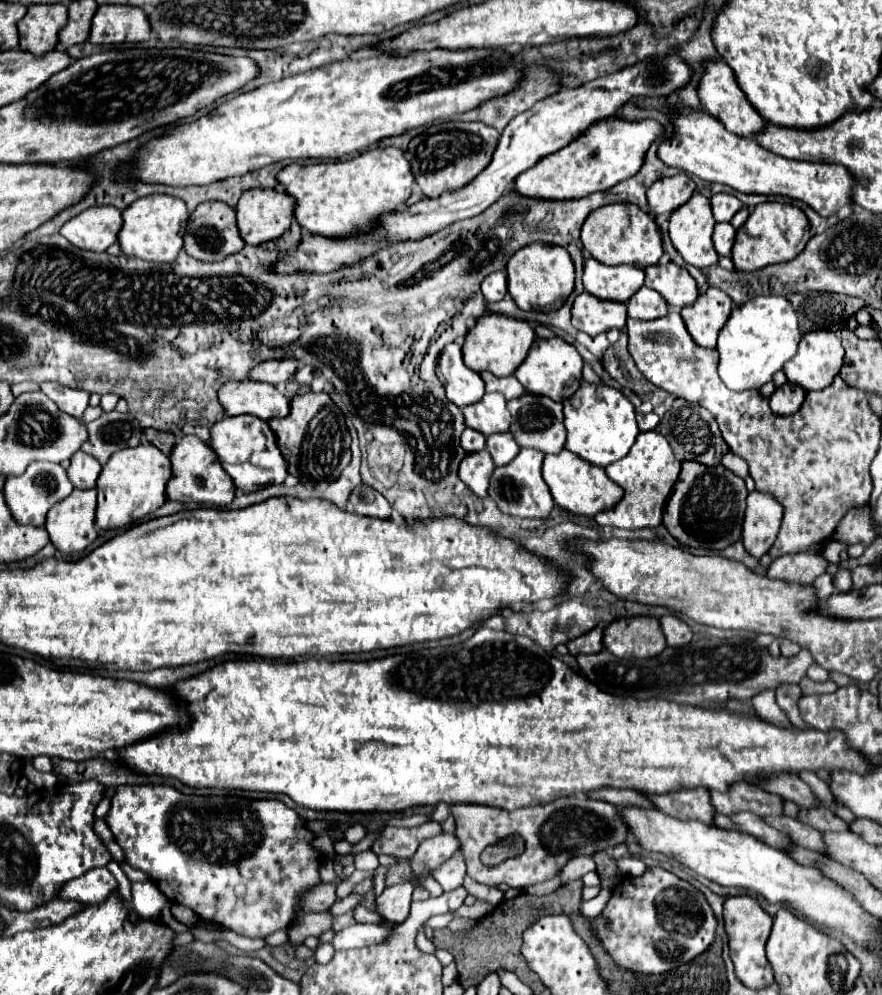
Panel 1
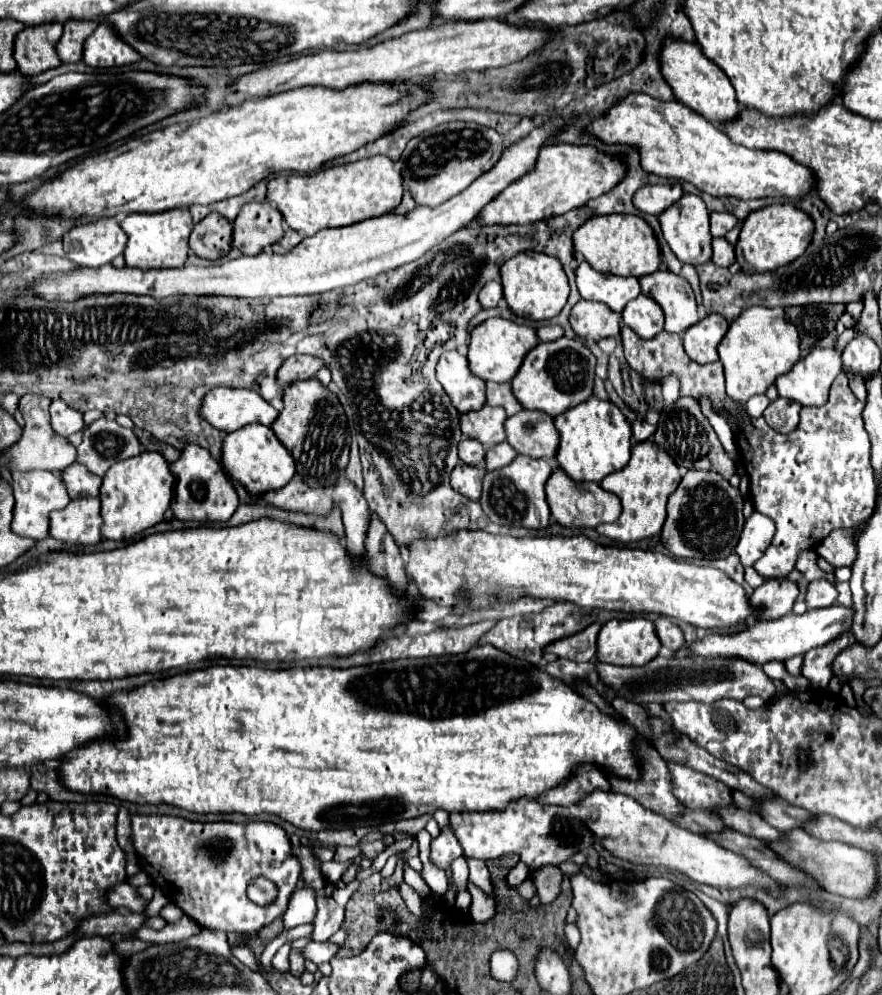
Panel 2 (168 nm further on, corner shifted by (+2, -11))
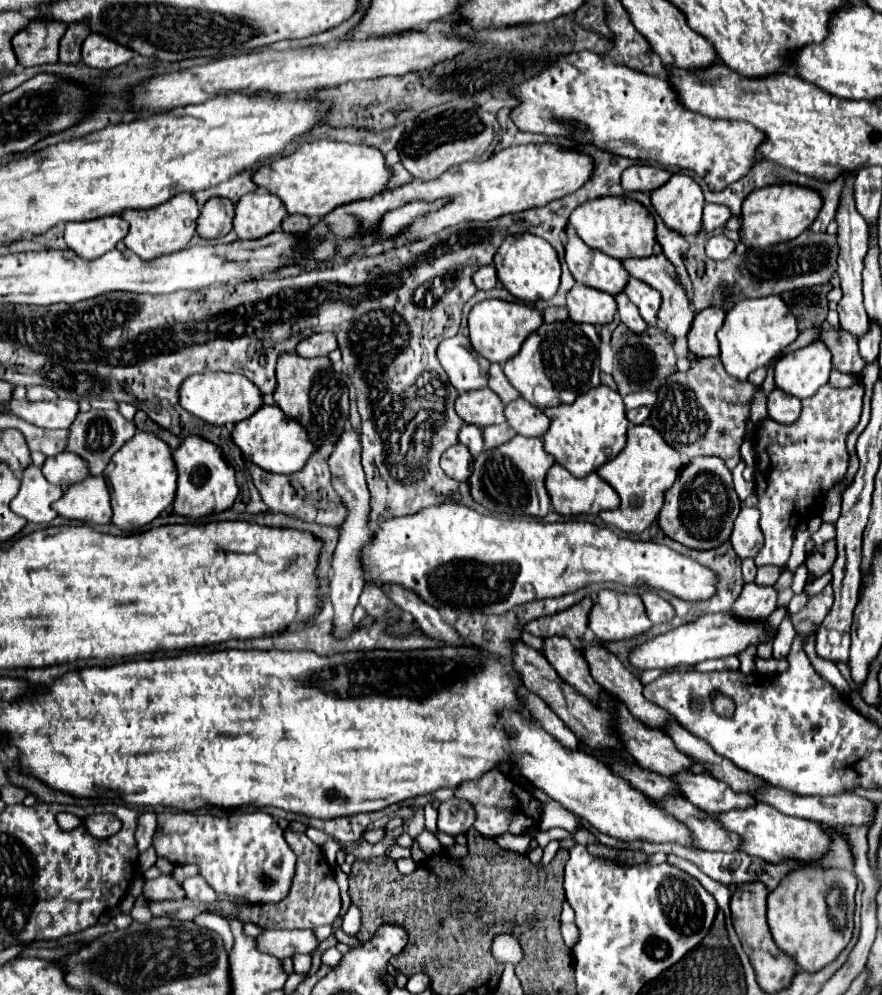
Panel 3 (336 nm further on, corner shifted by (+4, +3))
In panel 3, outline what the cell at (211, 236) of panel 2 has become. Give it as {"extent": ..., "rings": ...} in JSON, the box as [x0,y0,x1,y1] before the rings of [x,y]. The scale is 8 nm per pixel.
{"extent":[197,198,235,240],"rings":[[[211,198],[201,208],[201,214],[197,218],[197,234],[207,240],[223,238],[233,228],[233,216],[235,206],[231,204],[231,200]]]}

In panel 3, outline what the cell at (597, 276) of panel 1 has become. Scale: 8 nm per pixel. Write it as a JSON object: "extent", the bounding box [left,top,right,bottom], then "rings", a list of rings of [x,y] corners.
{"extent":[565,234,629,296],"rings":[[[577,234],[565,240],[565,262],[577,282],[609,292],[611,296],[619,294],[629,280],[619,260],[589,248]]]}

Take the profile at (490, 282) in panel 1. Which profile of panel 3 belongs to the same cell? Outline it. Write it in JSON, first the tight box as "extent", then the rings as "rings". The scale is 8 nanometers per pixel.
{"extent":[473,266,497,290],"rings":[[[479,266],[473,274],[473,284],[479,290],[491,290],[497,284],[497,272],[495,266]]]}

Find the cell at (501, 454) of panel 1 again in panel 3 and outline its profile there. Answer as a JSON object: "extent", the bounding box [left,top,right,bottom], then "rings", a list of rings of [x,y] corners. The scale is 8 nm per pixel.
{"extent":[483,424,517,448],"rings":[[[495,424],[495,426],[487,426],[483,430],[483,438],[485,438],[485,448],[495,448],[499,444],[505,444],[507,440],[511,440],[517,432],[511,430],[509,424]]]}

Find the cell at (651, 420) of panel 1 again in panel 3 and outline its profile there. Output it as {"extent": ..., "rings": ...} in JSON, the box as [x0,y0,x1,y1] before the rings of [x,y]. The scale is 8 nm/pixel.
{"extent":[627,406,649,424],"rings":[[[639,406],[635,410],[627,410],[627,420],[631,424],[643,424],[643,422],[647,422],[647,418],[649,418],[649,408],[645,408],[645,406]]]}

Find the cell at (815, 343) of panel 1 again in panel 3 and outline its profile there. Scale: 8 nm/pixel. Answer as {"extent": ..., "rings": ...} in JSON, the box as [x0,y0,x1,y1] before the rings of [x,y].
{"extent":[775,342,831,400],"rings":[[[813,342],[781,356],[775,364],[775,386],[799,400],[811,398],[827,384],[831,354],[823,342]]]}

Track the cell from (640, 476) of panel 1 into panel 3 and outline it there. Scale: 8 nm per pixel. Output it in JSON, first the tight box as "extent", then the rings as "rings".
{"extent":[597,424,681,534],"rings":[[[649,424],[629,426],[627,444],[615,460],[603,464],[597,474],[603,478],[621,498],[621,506],[609,512],[601,512],[601,520],[629,534],[639,534],[651,526],[663,506],[663,494],[675,482],[681,470],[681,456],[675,452]]]}

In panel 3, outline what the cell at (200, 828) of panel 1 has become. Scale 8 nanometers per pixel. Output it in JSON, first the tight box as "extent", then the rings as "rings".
{"extent":[153,812,295,904],"rings":[[[167,812],[157,814],[159,832],[153,836],[153,846],[159,856],[165,856],[173,864],[197,864],[201,868],[203,878],[213,886],[217,894],[237,896],[245,902],[263,904],[263,902],[279,902],[287,896],[293,876],[295,876],[295,854],[283,840],[283,830],[273,820],[273,816],[265,812],[245,812],[231,816],[211,816],[210,812]]]}

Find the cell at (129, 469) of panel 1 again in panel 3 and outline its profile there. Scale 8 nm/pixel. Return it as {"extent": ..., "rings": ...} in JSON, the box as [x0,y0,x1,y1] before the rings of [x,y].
{"extent":[105,432,177,530],"rings":[[[137,432],[107,466],[105,478],[111,484],[113,524],[121,530],[131,530],[153,522],[175,498],[177,470],[171,448],[151,432]]]}

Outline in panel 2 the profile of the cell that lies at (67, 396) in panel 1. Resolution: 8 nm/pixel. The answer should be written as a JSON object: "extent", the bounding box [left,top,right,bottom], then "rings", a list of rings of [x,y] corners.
{"extent":[49,398,83,436],"rings":[[[59,398],[51,402],[49,412],[51,412],[53,430],[61,436],[71,436],[73,432],[83,428],[83,414],[73,410],[71,406],[65,406],[65,402]]]}

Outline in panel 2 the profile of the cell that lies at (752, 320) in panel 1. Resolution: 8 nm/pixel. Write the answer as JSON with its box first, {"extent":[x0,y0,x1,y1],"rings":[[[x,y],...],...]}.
{"extent":[719,306,799,404],"rings":[[[751,306],[749,310],[743,310],[719,344],[719,360],[725,368],[725,386],[729,398],[745,404],[751,396],[765,394],[777,376],[791,370],[799,356],[799,332],[785,318],[783,308]]]}

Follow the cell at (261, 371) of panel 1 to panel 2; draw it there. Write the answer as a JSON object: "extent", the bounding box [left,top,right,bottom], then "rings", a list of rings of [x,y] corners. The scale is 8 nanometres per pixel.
{"extent":[277,356,323,386],"rings":[[[291,356],[277,370],[277,382],[289,386],[299,380],[309,380],[315,376],[315,372],[321,366],[323,366],[323,360],[315,356]]]}

